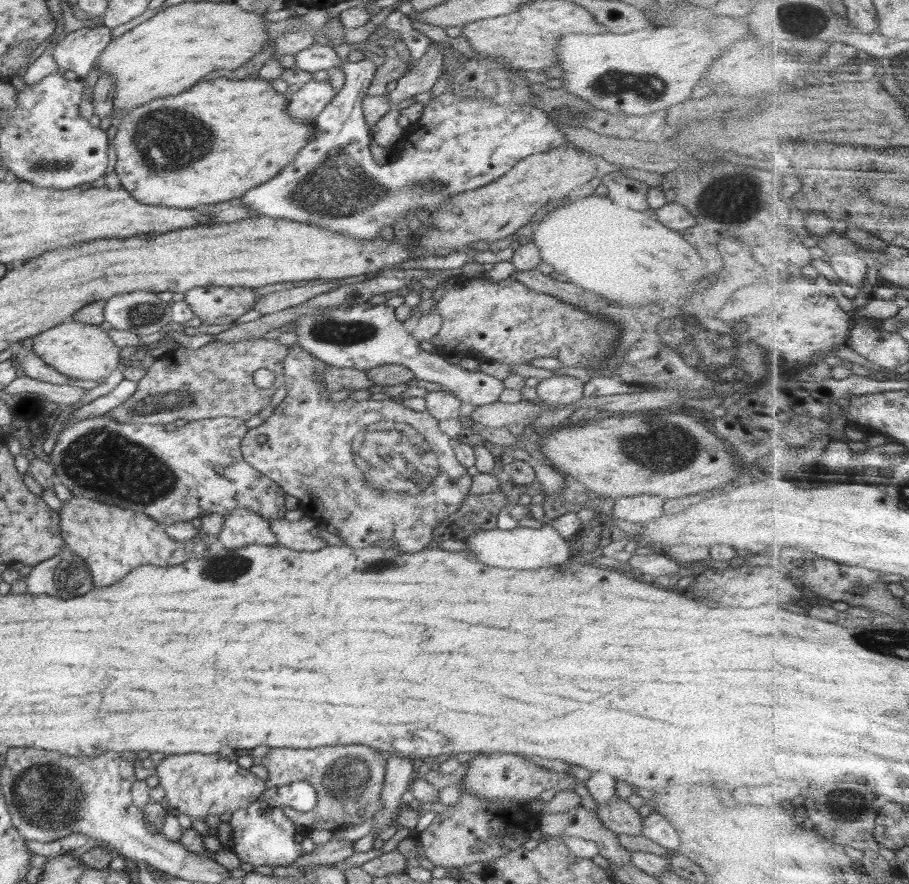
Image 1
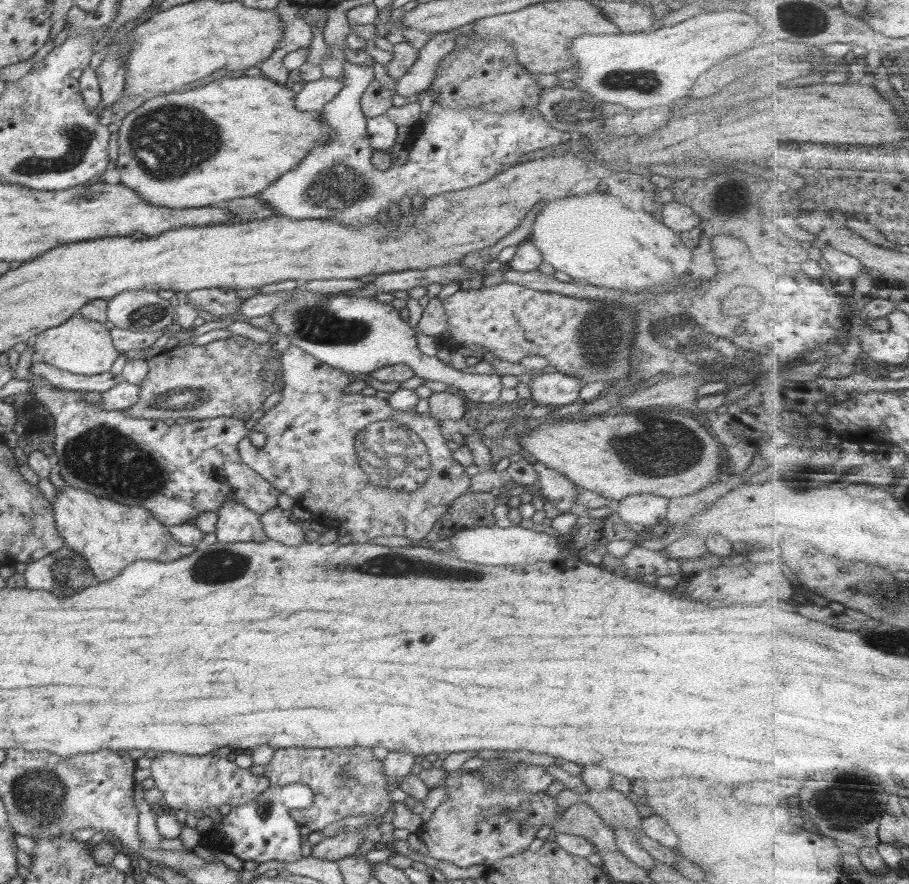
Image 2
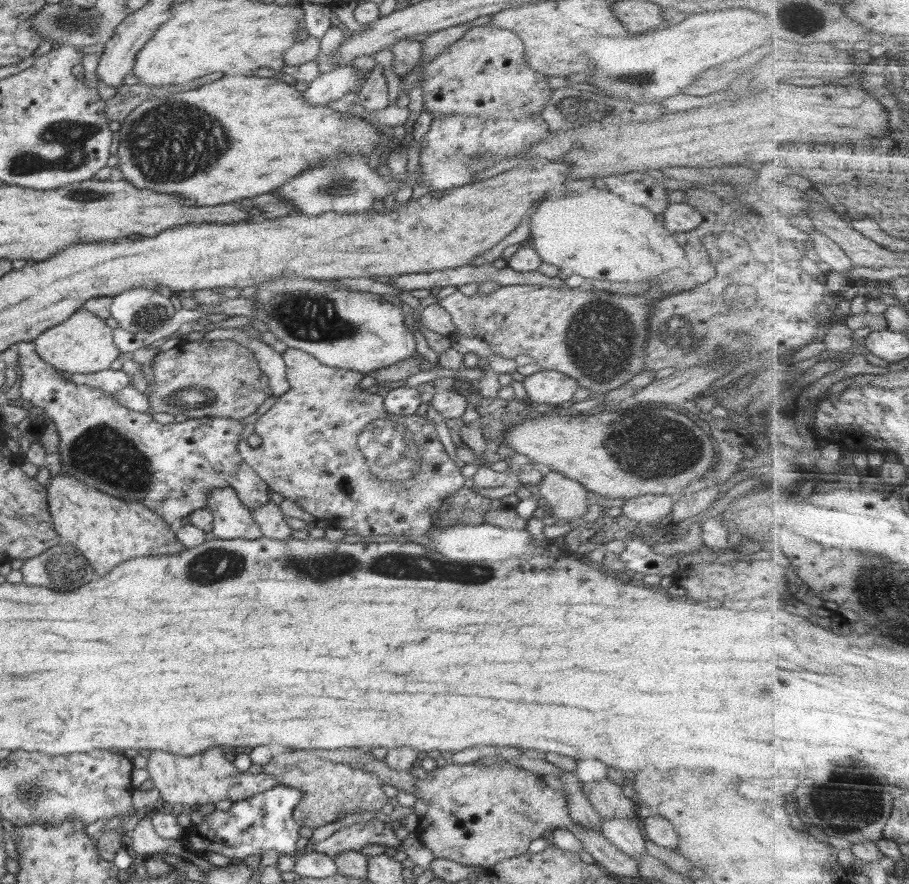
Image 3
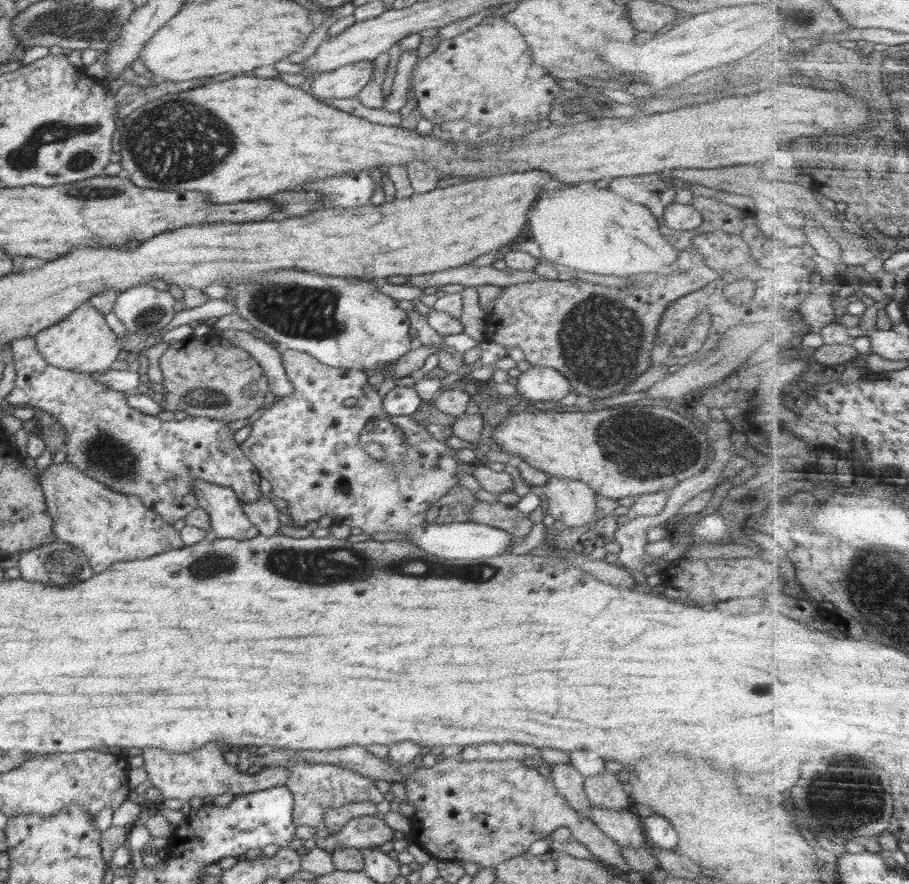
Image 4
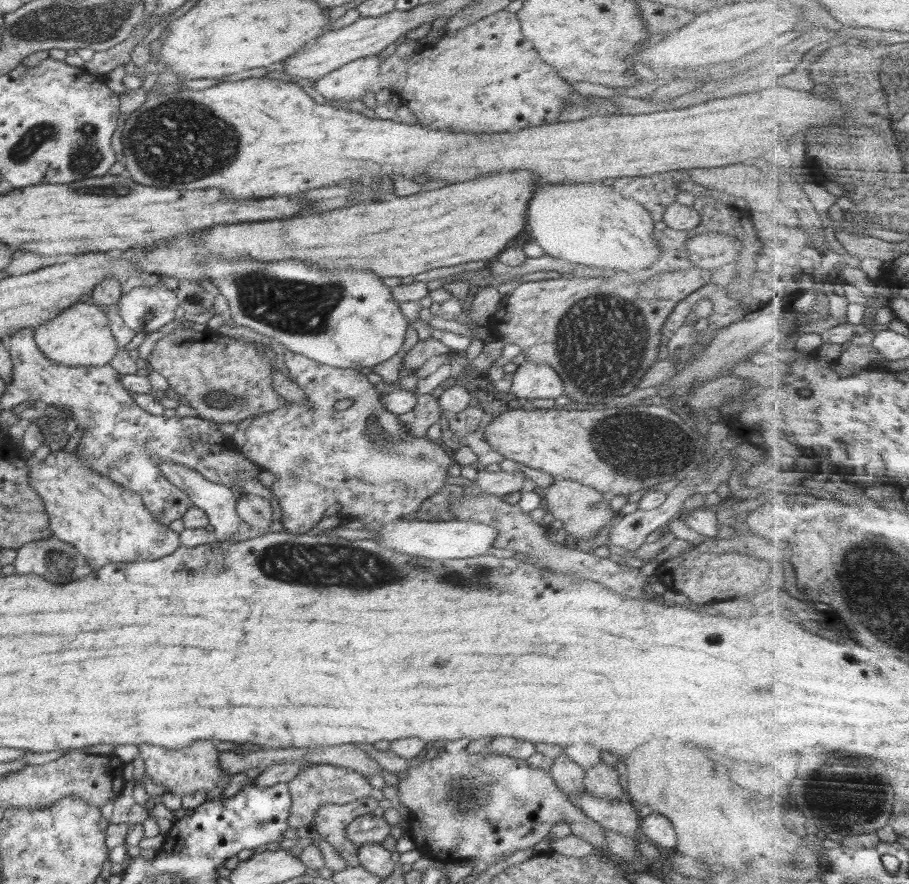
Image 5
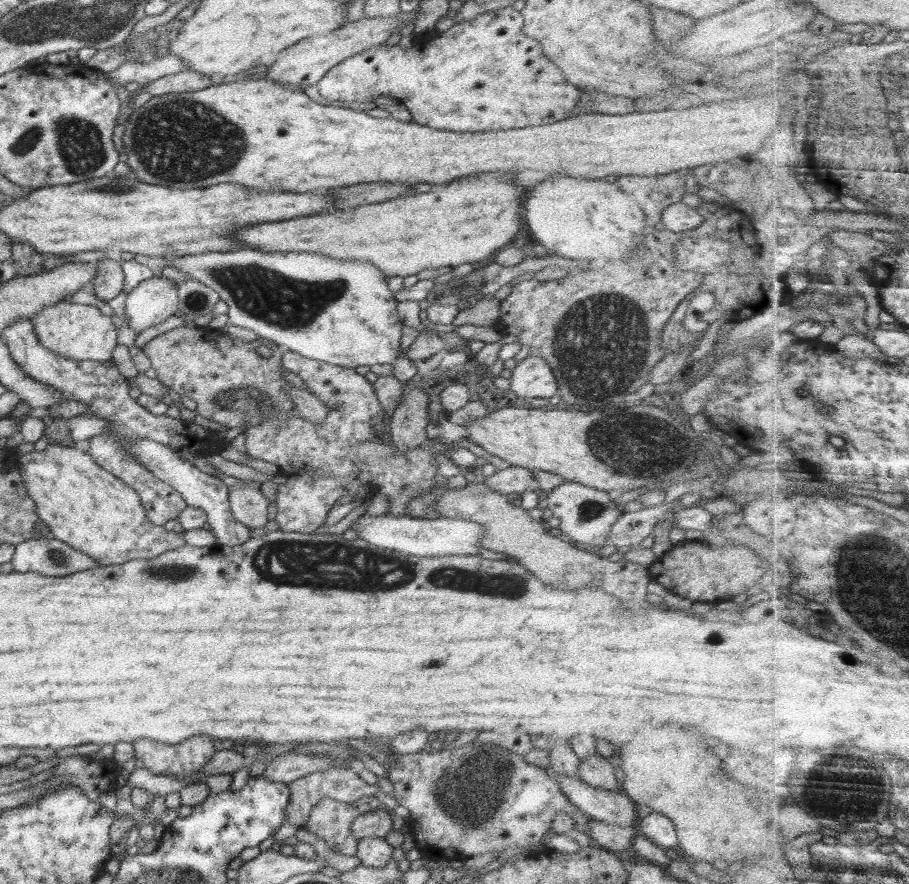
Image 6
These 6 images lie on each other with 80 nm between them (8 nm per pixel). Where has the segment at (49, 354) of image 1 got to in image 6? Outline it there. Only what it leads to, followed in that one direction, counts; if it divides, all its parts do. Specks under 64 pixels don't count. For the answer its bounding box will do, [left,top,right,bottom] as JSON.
[30,301,117,362]

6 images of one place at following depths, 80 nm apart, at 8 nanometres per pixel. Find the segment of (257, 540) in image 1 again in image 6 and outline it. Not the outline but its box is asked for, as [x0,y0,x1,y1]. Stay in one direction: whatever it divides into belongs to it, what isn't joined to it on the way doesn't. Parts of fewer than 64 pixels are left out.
[129,439,251,546]

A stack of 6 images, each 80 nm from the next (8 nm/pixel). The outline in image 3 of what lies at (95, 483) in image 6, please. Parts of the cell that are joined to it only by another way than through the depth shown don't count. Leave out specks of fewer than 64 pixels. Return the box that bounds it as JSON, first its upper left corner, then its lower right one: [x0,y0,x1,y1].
[47,471,186,578]

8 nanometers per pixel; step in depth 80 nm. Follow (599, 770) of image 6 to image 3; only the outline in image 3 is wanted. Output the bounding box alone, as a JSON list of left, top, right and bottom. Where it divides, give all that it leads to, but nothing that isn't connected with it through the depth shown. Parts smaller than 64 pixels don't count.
[582,778,638,819]

